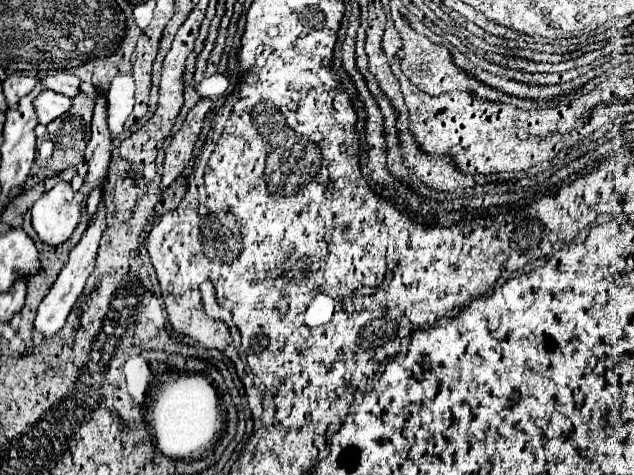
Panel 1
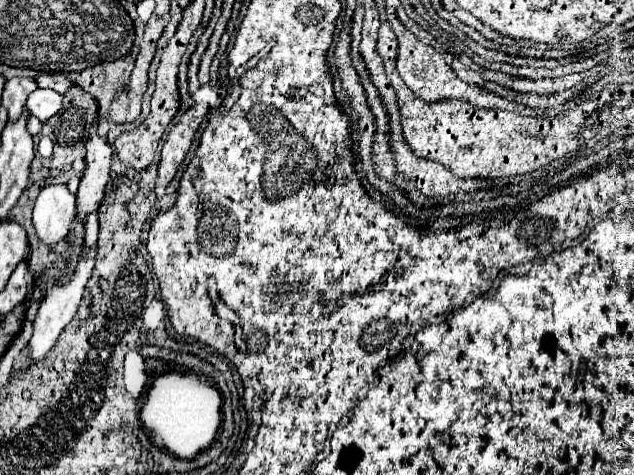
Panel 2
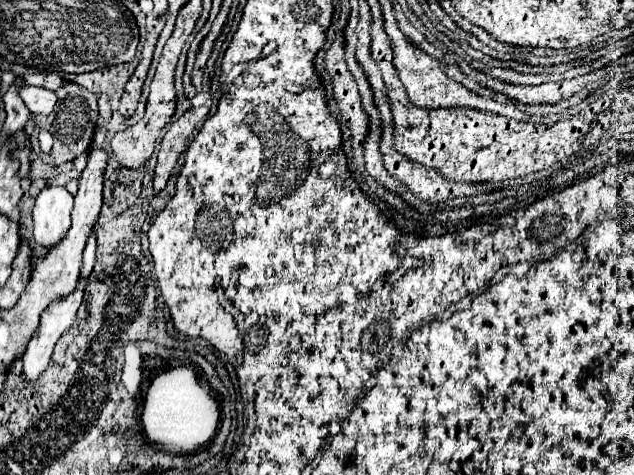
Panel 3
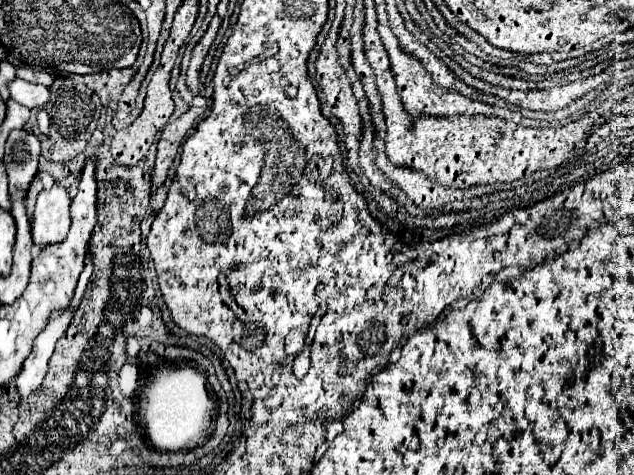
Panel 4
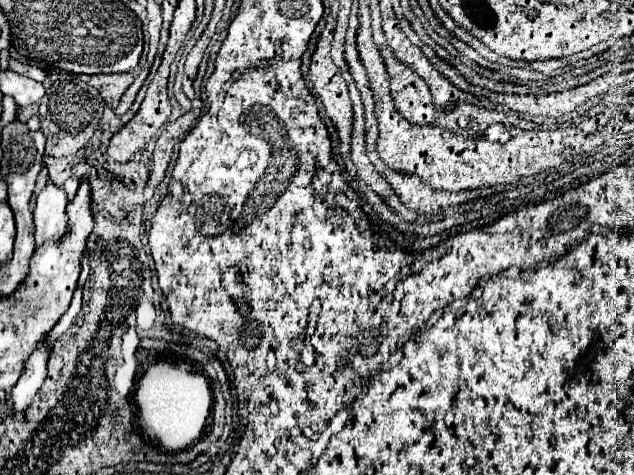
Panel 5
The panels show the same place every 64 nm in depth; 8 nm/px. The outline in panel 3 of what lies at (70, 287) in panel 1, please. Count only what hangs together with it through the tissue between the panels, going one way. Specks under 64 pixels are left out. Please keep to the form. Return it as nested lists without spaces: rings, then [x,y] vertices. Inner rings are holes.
[[[80,280],[76,290],[70,296],[58,302],[52,302],[52,306],[44,310],[40,318],[40,328],[32,336],[28,350],[22,356],[22,362],[24,362],[22,376],[26,384],[34,382],[48,368],[48,362],[58,338],[72,326],[76,318],[76,312],[82,302],[82,292],[84,292],[84,282]]]

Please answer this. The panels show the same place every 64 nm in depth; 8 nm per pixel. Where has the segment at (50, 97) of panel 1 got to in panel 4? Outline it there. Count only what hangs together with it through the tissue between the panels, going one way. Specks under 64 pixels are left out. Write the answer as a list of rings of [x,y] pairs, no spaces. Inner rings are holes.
[[[14,78],[12,82],[8,82],[8,90],[10,90],[10,98],[26,108],[36,108],[36,106],[42,108],[50,98],[46,86],[26,82],[22,78]]]

